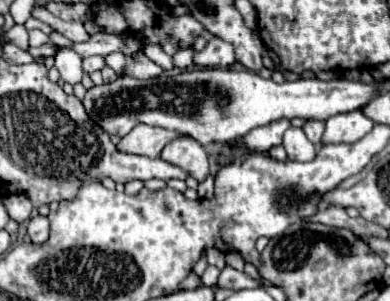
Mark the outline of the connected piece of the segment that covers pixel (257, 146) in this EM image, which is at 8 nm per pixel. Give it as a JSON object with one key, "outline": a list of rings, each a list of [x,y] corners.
{"outline":[[[278,119],[272,121],[270,125],[252,129],[244,137],[240,137],[234,143],[222,143],[220,151],[234,151],[234,149],[246,149],[252,153],[268,153],[272,147],[282,145],[282,135],[286,129],[290,129],[292,123],[290,119]]]}

